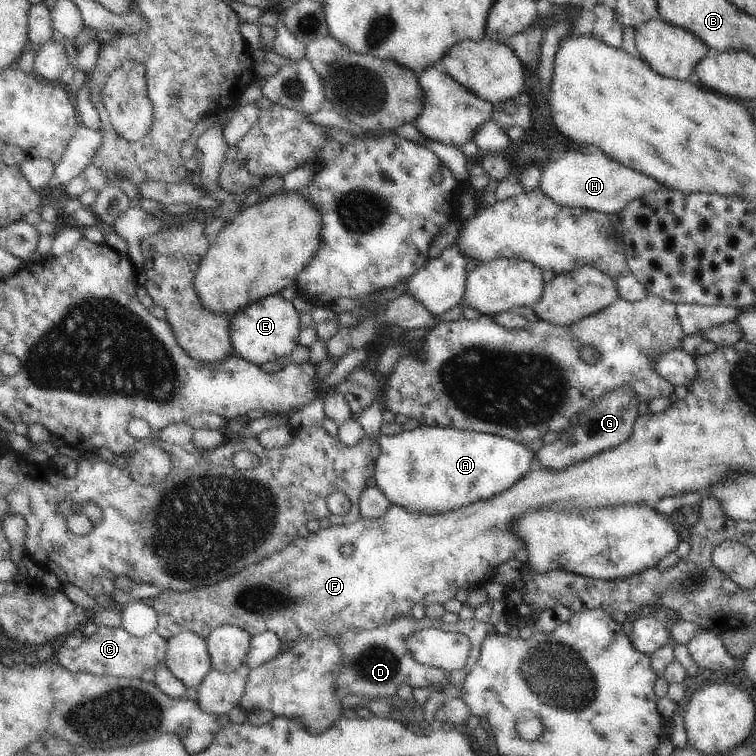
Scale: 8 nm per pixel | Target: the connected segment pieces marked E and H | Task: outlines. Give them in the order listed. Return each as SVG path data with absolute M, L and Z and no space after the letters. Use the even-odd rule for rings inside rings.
M272 295L239 310L233 316L229 329L234 353L262 366L281 358L290 358L296 350L301 331L300 312L281 295Z
M598 150L596 154L582 154L580 151L562 153L542 170L538 189L562 206L587 208L619 215L633 200L664 188L666 186L658 180L644 176L636 170L624 168L620 162L610 160Z

